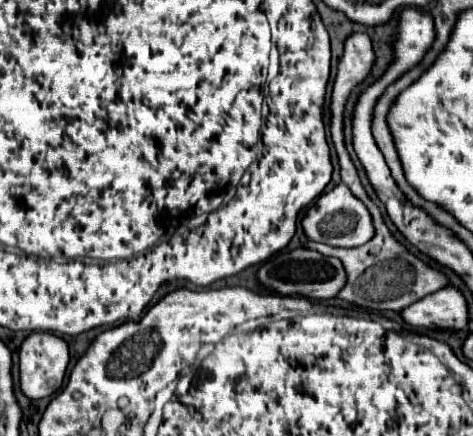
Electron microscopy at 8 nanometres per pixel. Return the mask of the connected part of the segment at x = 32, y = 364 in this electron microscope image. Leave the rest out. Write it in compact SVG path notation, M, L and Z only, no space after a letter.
M32 332L20 346L20 390L30 400L52 396L60 386L68 366L68 344L50 332Z

